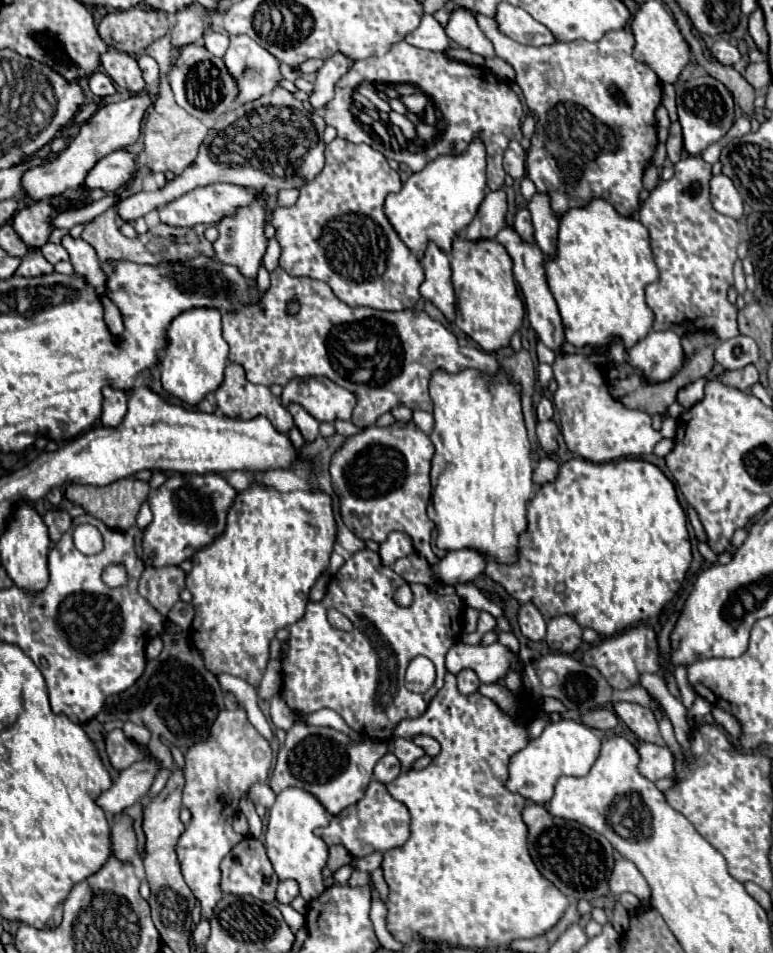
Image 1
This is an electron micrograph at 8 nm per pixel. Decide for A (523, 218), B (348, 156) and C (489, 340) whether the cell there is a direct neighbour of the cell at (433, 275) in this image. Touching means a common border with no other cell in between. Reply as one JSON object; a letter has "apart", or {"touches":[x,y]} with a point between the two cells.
{"A":"apart","B":{"touches":[423,275]},"C":{"touches":[453,287]}}

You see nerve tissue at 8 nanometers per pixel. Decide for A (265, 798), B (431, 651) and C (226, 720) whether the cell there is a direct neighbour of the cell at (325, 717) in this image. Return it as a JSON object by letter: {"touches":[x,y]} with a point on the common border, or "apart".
{"A":"apart","B":{"touches":[341,717]},"C":"apart"}

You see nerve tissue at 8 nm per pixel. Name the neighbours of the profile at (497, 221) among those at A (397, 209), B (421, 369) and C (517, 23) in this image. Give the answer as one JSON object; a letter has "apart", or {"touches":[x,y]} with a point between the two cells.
{"A":{"touches":[477,210]},"B":"apart","C":"apart"}

